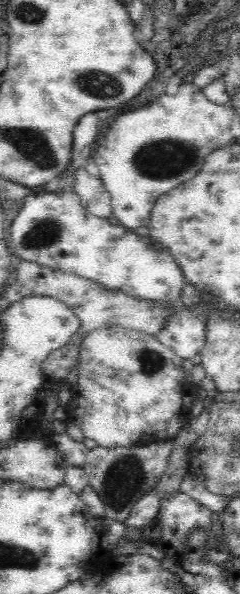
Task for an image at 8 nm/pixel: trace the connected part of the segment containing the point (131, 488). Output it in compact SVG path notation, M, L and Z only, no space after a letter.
M65 432L54 433L55 447L71 465L79 465L87 473L88 485L99 495L104 504L105 517L122 522L127 518L133 505L156 488L161 476L169 470L169 458L176 450L171 434L164 435L161 441L148 445L134 444L129 447L89 449L83 441L67 437Z

